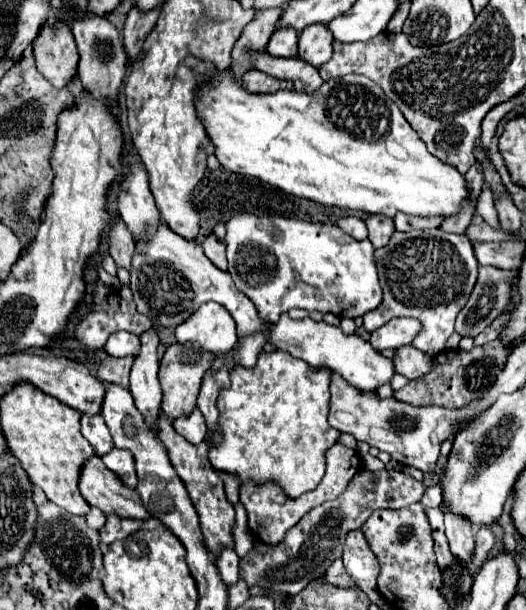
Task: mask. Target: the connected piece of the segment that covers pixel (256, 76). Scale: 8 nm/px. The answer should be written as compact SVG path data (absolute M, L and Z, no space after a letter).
M248 70L248 72L242 76L242 80L244 80L246 88L248 88L250 92L256 92L256 94L260 94L260 92L264 92L264 94L266 94L266 92L276 92L276 90L282 88L282 80L272 78L272 76L268 76L268 74L260 72L260 70Z

